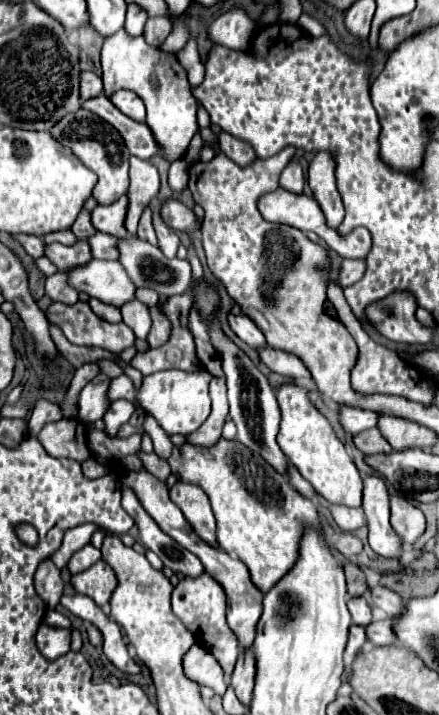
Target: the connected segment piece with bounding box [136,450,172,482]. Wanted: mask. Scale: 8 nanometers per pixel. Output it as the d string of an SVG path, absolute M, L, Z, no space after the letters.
M139 450L136 454L140 458L146 470L148 470L151 474L154 474L154 476L156 476L159 480L165 482L166 478L172 474L167 461L158 457L154 452L146 454L142 450Z

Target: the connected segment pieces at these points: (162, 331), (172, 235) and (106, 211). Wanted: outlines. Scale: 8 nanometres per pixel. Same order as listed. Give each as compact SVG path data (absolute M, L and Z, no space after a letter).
M154 306L154 308L150 308L150 312L152 312L152 330L150 330L150 334L148 334L148 344L150 344L150 348L156 348L156 346L160 346L160 344L164 344L166 340L168 340L168 334L170 334L170 322L162 316L162 312L160 312L160 308L158 306Z
M158 204L158 206L154 206L154 208L152 208L154 230L156 230L156 236L158 236L160 250L162 250L168 258L174 258L174 256L176 256L176 250L178 250L180 240L178 240L176 232L174 232L170 226L166 226L166 222L160 218L160 206L162 206L162 204Z
M122 196L108 206L96 206L92 210L92 224L100 232L108 232L118 238L126 238L128 236L126 226L124 226L126 212L128 212L128 196Z

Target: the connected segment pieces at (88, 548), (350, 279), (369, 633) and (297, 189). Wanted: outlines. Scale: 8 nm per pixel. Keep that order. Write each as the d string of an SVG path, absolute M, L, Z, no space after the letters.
M86 544L70 558L67 568L71 573L78 573L92 566L96 560L100 560L100 550L92 544Z
M344 260L342 272L340 272L340 284L344 288L352 286L364 276L364 270L366 270L366 260Z
M382 620L382 622L370 622L366 626L366 638L374 646L388 646L394 642L394 632L392 632L392 622Z
M290 162L280 176L280 186L295 194L303 193L305 183L306 174L298 162Z

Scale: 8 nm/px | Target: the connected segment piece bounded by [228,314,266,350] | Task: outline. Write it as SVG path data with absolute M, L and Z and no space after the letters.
M238 314L238 316L228 316L228 324L230 324L230 328L234 330L234 334L240 338L240 340L244 340L248 346L252 346L252 348L256 348L256 350L260 350L260 348L264 348L266 346L266 338L264 338L264 334L256 328L256 324L248 318L248 316L244 316L244 314Z

